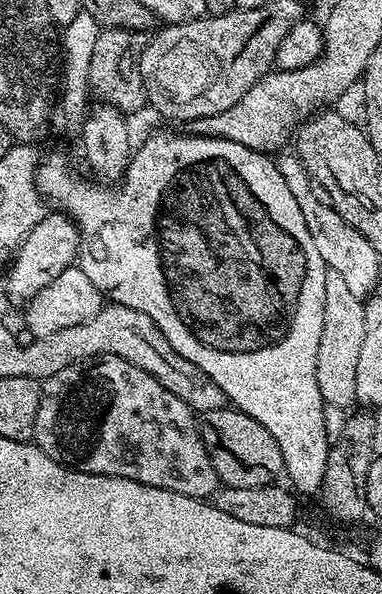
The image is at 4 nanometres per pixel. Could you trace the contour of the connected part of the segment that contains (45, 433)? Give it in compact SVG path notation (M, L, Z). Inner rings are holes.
M109 355L82 360L81 363L67 366L67 370L59 370L59 374L51 374L51 378L44 380L41 384L39 414L35 414L33 440L37 447L42 448L52 460L57 460L67 468L74 468L76 472L90 472L92 476L118 476L119 478L127 478L128 480L134 480L147 486L171 490L175 494L187 494L196 500L211 498L215 495L218 488L222 487L219 474L215 474L215 466L211 462L209 452L205 449L204 442L201 441L198 413L189 408L187 402L183 402L183 398L175 398L175 394L171 394L171 390L167 390L151 374L147 374L147 370L139 370L139 366L135 366L121 357Z

